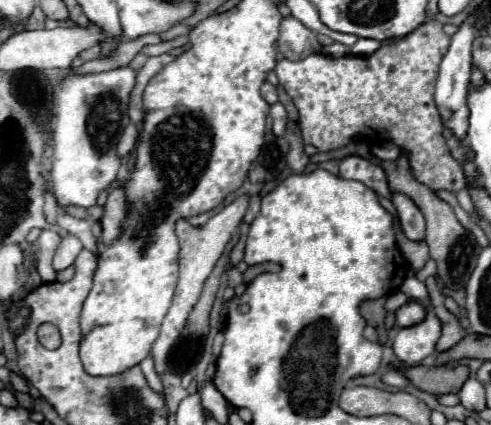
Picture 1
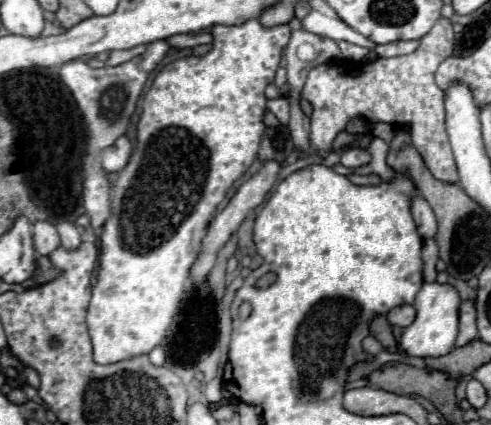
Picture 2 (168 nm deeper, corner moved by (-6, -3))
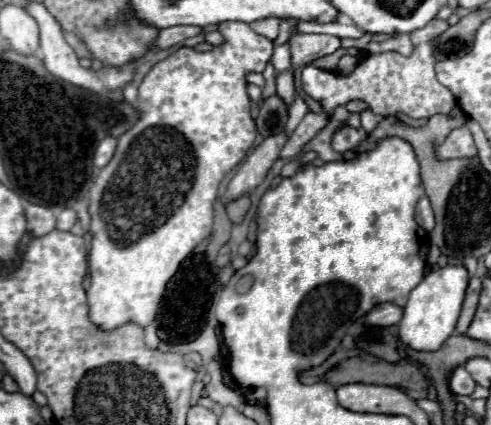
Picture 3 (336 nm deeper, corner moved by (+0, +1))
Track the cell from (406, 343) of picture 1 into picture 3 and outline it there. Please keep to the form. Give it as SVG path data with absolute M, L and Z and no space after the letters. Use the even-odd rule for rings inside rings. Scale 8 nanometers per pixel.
M446 265L440 269L432 269L408 297L404 317L398 323L402 343L410 345L416 351L436 351L436 347L440 347L440 343L444 343L444 339L454 333L468 281L470 277L464 265Z

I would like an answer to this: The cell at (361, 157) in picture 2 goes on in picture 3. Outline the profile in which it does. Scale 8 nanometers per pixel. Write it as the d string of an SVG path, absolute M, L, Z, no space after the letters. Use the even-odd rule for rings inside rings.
M342 125L334 135L332 135L332 149L338 153L344 153L352 147L356 147L362 141L362 133L350 125Z

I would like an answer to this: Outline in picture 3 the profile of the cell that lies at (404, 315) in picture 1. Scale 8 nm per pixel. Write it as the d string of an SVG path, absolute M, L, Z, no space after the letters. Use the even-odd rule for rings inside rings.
M380 303L364 317L364 323L370 327L390 327L402 319L402 309L394 303Z

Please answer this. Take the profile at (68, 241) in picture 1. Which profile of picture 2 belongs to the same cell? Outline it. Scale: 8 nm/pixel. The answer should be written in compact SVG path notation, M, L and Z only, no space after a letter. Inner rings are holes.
M64 221L64 223L58 223L58 233L60 233L60 239L62 239L62 247L64 249L78 249L80 247L80 233L78 233L78 229L76 229L76 225L74 223L68 223L68 221Z

